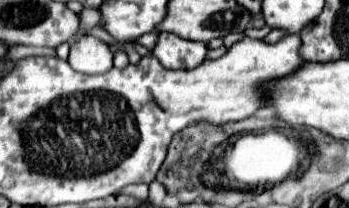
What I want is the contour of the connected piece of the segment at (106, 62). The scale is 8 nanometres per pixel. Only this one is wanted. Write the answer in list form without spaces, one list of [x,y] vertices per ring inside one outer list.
[[[83,35],[79,43],[71,43],[69,65],[81,73],[105,73],[113,67],[113,53],[107,43],[95,39],[93,35]]]

